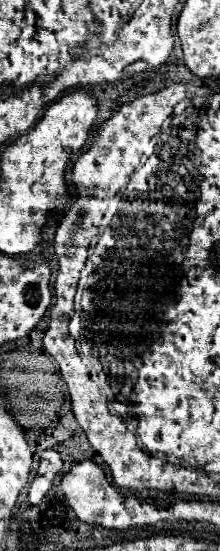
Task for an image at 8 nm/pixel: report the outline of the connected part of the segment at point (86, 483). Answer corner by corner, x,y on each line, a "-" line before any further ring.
85,460
85,462
71,466
71,470
67,474
63,474
63,478
61,478
61,488
65,492
69,506
73,508
77,518
83,522
99,524
99,526
111,528
111,530
127,530
131,526
143,526
143,524
159,522
159,520
155,520
155,514
149,512
151,504
141,504
139,500
131,500
131,498
125,498
123,494
119,494
107,482
105,472
91,460

